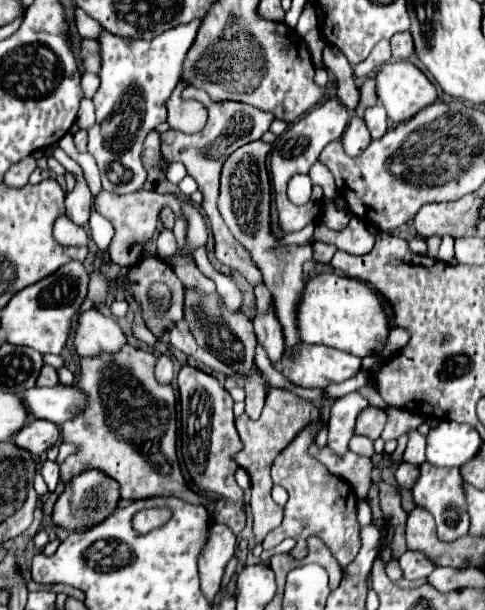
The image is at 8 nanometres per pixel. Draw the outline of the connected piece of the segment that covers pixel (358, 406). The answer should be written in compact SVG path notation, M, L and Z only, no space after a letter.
M358 392L346 394L342 398L338 398L332 404L330 410L330 420L328 420L328 448L336 454L344 454L348 452L348 442L354 436L354 422L356 416L368 408L368 400L364 396L360 396Z

